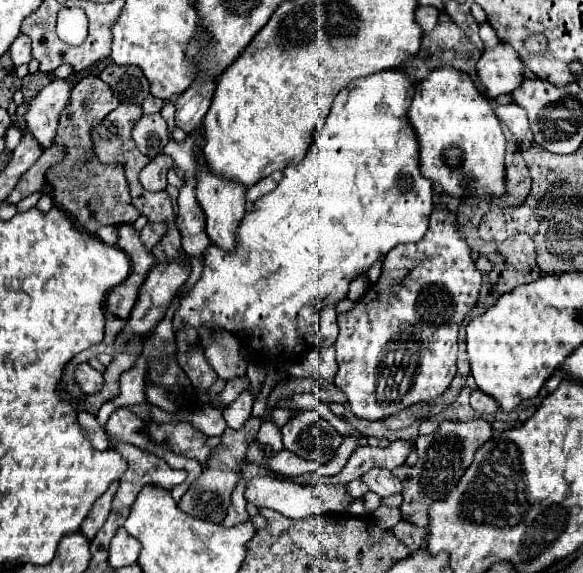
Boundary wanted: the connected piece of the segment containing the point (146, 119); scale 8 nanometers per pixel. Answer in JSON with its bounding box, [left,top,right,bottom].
[133,113,169,157]

